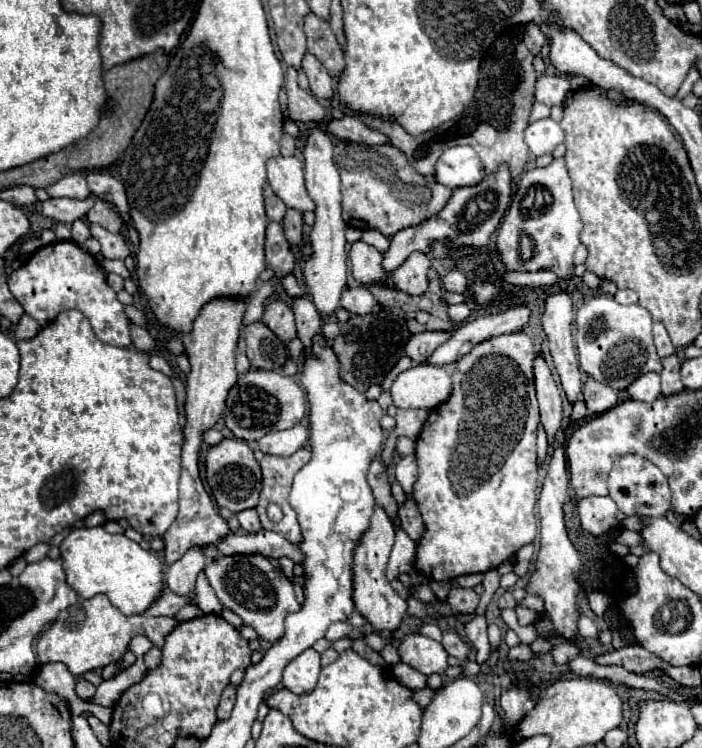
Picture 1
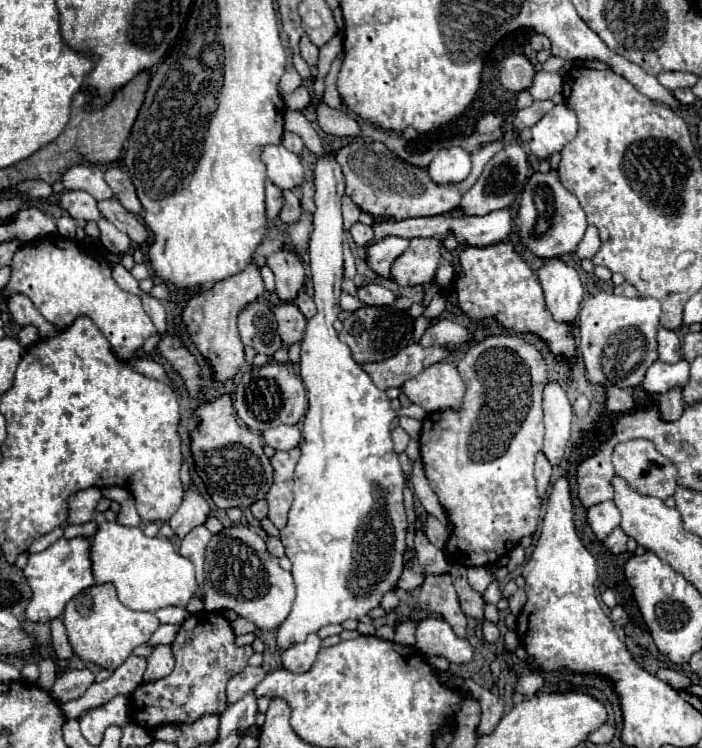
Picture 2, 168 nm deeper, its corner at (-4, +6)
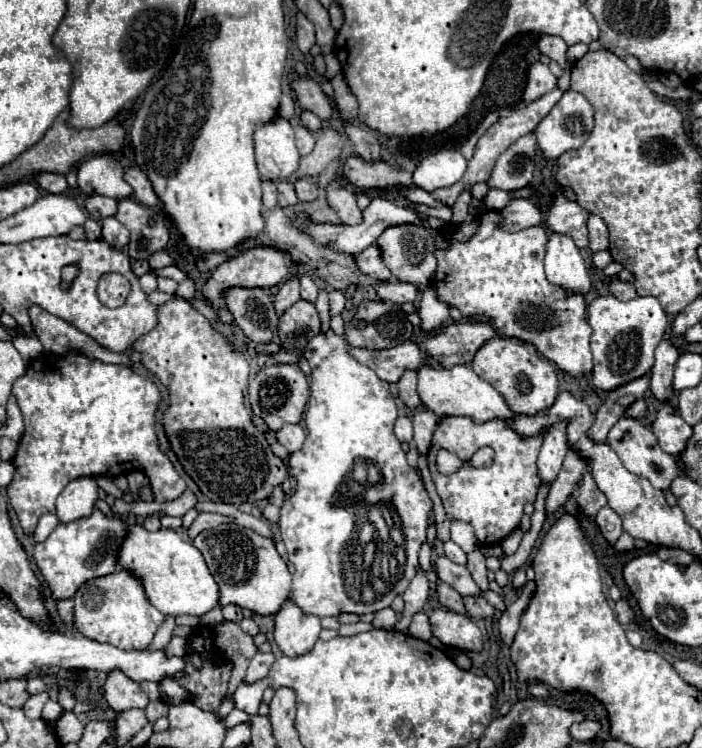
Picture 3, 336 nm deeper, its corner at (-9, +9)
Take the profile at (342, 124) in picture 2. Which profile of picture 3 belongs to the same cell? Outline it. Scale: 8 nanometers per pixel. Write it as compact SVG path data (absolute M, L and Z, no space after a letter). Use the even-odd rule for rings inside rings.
M298 78L292 82L292 90L296 92L298 104L306 110L312 110L320 120L330 120L332 106L326 98L326 94L320 90L318 82L312 78Z

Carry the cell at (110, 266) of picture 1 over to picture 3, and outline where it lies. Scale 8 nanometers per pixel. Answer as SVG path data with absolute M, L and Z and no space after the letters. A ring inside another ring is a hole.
M166 266L166 268L160 268L160 270L154 270L156 276L164 276L164 278L172 278L176 282L182 282L184 278L188 278L178 266Z

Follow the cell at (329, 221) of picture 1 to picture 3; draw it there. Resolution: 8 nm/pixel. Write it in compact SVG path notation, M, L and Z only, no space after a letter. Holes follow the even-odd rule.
M332 330L328 332L318 332L310 342L308 346L304 348L304 358L308 360L312 372L310 372L310 402L304 410L304 424L306 424L306 442L302 446L302 450L294 452L288 460L288 470L296 476L298 480L298 486L296 486L296 492L290 500L284 502L282 506L282 512L280 512L280 520L278 520L278 526L280 526L280 534L282 534L282 540L286 544L286 550L288 550L288 560L294 564L294 580L292 580L292 602L304 612L304 614L312 614L312 616L318 616L318 618L324 618L324 616L340 616L344 612L350 612L350 614L374 614L386 606L392 604L394 596L402 594L406 590L406 586L410 584L410 580L414 578L416 574L416 566L418 566L418 550L420 550L420 544L422 540L426 540L426 524L428 524L428 512L432 510L432 500L430 496L426 494L424 490L424 484L422 484L422 478L416 474L414 468L408 466L406 462L406 454L402 452L400 448L400 442L398 438L394 436L394 422L398 418L398 410L396 410L396 404L394 404L394 398L390 396L390 390L388 390L388 384L382 382L370 368L362 366L352 354L350 354L350 344L346 344L346 340L338 334L334 334ZM362 500L366 504L378 504L378 502L392 502L400 520L402 520L402 532L404 532L404 538L406 538L406 566L404 566L404 574L400 580L390 580L390 586L386 586L384 580L374 580L374 562L362 562L362 542L358 538L358 512L360 512L360 504Z

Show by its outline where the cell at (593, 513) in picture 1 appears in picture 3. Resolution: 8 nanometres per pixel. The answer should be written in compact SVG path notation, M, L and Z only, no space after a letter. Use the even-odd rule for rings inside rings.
M610 506L600 508L600 512L596 514L596 524L610 544L614 544L614 540L618 540L618 536L624 532L622 530L622 518Z

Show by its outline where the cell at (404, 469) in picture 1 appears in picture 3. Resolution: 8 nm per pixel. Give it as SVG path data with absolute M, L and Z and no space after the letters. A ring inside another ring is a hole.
M452 520L450 530L452 530L452 540L454 540L464 552L472 552L472 550L478 548L478 542L474 540L474 530L472 530L470 524Z

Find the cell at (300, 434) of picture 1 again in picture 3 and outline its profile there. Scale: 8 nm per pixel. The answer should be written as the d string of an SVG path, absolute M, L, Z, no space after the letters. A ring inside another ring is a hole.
M284 424L284 426L276 432L276 440L278 440L290 454L302 448L304 438L306 438L306 432L304 432L304 426L302 426L302 424Z

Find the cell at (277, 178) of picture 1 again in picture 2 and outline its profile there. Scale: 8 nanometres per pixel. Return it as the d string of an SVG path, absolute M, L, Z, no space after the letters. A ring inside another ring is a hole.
M265 145L261 161L267 167L267 177L281 189L297 189L303 181L303 165L299 157L283 145Z

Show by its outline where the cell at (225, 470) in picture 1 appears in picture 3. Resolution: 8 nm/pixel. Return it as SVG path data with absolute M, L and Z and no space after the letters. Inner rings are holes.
M176 298L176 300L170 300L170 302L162 304L162 306L158 306L158 326L156 326L152 332L148 332L146 336L142 336L142 340L136 340L136 342L134 342L134 350L142 352L142 364L144 364L152 374L156 374L156 376L160 378L160 382L166 384L168 390L170 390L170 408L168 408L168 412L164 414L166 436L170 438L172 450L176 452L178 460L182 462L186 474L198 484L198 488L202 490L202 494L210 496L210 500L214 500L214 502L226 502L226 504L234 504L234 506L240 506L240 504L244 504L244 502L266 500L266 498L272 494L272 490L274 490L278 484L282 484L282 480L284 480L286 474L288 474L288 468L286 468L286 464L284 464L278 456L272 454L270 444L266 442L264 434L254 426L252 416L250 416L250 410L244 406L244 390L248 388L248 360L246 360L246 354L240 352L240 350L236 350L222 334L218 334L218 332L208 324L208 320L206 320L200 312L196 312L184 298Z

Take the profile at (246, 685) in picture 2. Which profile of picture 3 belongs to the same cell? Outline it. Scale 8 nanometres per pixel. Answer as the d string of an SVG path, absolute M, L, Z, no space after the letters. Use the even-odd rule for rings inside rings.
M258 652L258 654L250 660L250 664L248 664L244 682L246 682L246 684L254 684L254 682L266 678L268 672L270 672L272 662L274 662L274 654L260 654L260 652Z

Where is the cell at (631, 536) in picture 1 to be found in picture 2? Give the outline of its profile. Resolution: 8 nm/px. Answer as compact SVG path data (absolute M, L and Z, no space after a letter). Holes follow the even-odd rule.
M617 527L603 543L605 543L605 547L611 551L611 553L623 553L623 547L627 545L627 535Z

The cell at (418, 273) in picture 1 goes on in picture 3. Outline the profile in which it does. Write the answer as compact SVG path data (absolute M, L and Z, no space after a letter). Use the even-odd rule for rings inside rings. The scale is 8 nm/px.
M398 226L398 228L388 228L380 238L378 238L378 246L382 248L382 258L386 262L386 266L392 270L392 274L400 280L400 282L410 282L416 286L426 286L432 282L436 268L438 268L438 260L434 256L436 252L436 242L434 242L434 234L430 228L422 228L422 226Z

